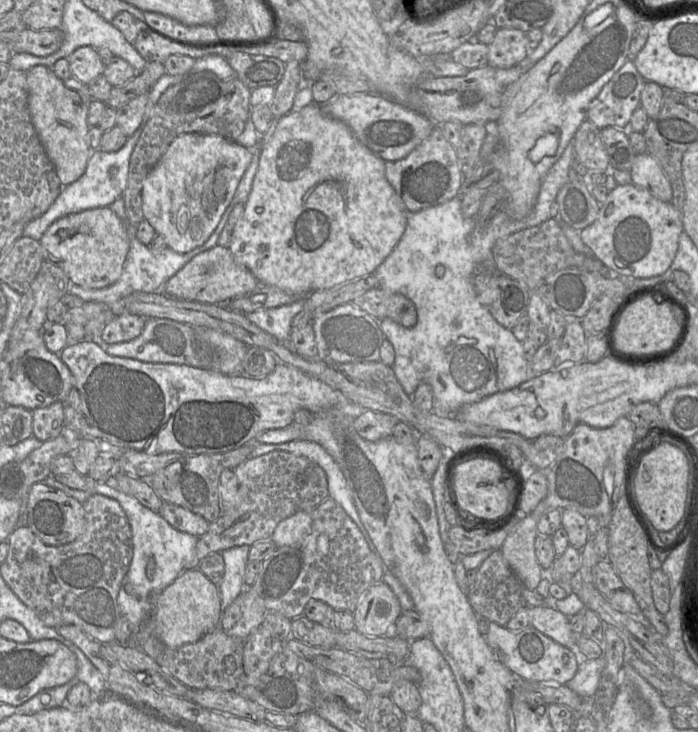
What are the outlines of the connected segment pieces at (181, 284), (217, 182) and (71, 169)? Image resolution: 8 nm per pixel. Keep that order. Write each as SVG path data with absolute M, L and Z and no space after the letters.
M215 246L191 259L162 290L176 299L217 305L249 293L259 285L256 277L235 260L228 247Z
M204 133L181 134L169 145L145 178L142 190L144 219L165 239L167 248L177 253L188 253L207 241L231 203L252 156L251 150L236 141Z
M38 65L26 72L29 92L28 108L38 138L63 186L80 179L86 171L92 153L87 122L92 102L87 84L74 77L58 78L53 69Z

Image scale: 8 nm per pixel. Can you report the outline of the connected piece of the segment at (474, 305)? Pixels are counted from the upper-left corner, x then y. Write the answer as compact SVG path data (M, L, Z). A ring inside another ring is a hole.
M571 142L546 173L535 206L524 219L512 219L500 210L485 225L480 225L475 218L463 216L460 196L411 213L400 241L375 271L379 287L404 295L416 307L415 326L406 328L390 318L384 318L380 320L380 327L384 337L394 347L395 360L392 368L402 388L412 396L421 382L430 384L433 391L432 412L437 415L454 415L464 405L478 402L498 392L511 390L534 376L529 362L524 358L523 343L514 336L511 330L500 325L478 301L473 287L473 277L477 273L479 264L493 260L492 248L498 239L552 219L550 204L556 200L559 190L569 181L569 169L572 167L574 157ZM440 264L446 268L443 277L437 277L435 273L436 266Z

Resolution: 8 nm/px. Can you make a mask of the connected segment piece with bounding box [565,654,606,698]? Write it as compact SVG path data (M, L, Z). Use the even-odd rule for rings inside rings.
M605 654L596 659L586 659L578 665L575 676L565 685L582 698L592 698L597 690L605 664Z

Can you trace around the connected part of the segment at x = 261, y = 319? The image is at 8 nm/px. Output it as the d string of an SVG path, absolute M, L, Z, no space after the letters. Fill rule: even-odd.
M301 296L293 303L266 309L258 309L249 314L247 318L257 327L282 342L288 342L291 333L293 318L303 310L304 300Z

